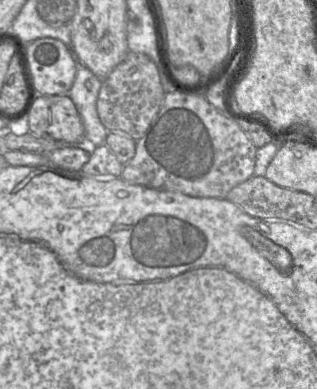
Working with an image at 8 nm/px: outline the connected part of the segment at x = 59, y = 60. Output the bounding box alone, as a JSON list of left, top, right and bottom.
[25,41,76,95]

